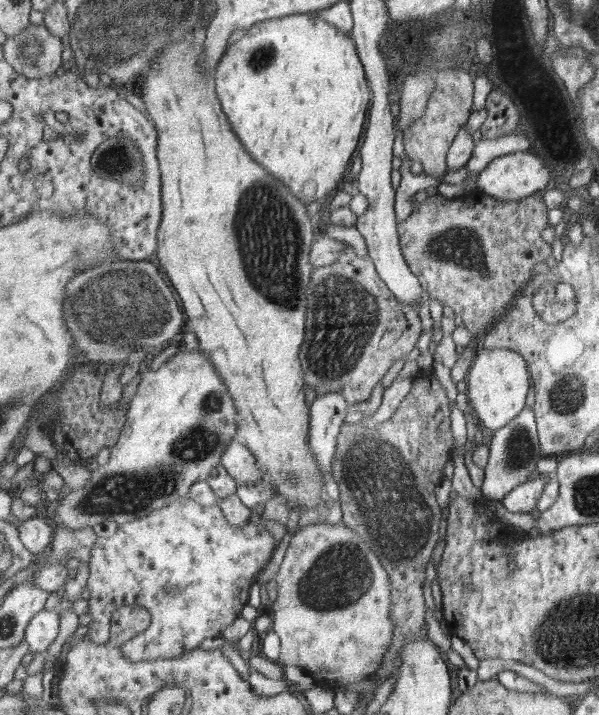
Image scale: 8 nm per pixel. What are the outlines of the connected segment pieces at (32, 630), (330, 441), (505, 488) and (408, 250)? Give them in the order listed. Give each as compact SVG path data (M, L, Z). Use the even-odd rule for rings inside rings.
M43 610L29 624L26 631L26 644L33 653L44 654L44 651L53 644L59 636L59 610Z
M339 393L318 396L311 405L310 446L326 478L332 476L333 458L338 452L338 438L345 427L343 420L352 405Z
M534 406L525 407L506 427L495 432L490 440L491 457L484 468L482 490L484 497L493 501L502 501L517 486L531 481L537 470L537 462L545 457L538 435L538 422Z
M481 191L453 199L437 193L423 202L415 203L411 216L398 224L400 246L407 265L417 274L430 297L461 316L465 327L473 335L495 327L510 310L507 309L509 304L521 296L527 284L533 283L533 266L553 258L550 243L543 240L543 231L550 224L547 220L549 206L543 197L541 192L520 201L504 201Z

